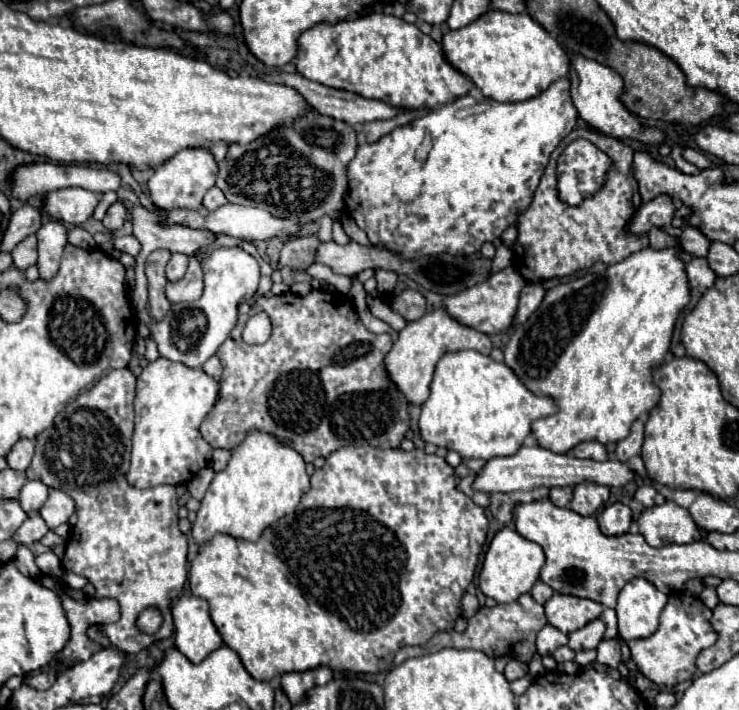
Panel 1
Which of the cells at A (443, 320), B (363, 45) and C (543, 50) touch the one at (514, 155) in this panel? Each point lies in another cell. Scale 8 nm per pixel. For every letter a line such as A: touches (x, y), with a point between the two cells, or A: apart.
A: apart
B: touches (452, 101)
C: touches (527, 98)

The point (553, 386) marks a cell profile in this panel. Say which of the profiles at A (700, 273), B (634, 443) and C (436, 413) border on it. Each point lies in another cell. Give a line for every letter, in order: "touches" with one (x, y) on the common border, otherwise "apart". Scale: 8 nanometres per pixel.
A: touches (686, 276)
B: touches (630, 430)
C: touches (534, 394)

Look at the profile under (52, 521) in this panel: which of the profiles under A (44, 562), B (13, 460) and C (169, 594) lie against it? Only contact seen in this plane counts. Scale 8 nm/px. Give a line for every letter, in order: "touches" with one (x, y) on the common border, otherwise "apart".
A: apart
B: apart
C: touches (68, 494)

